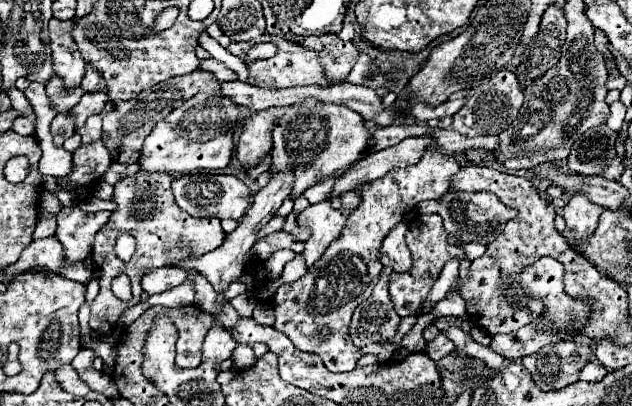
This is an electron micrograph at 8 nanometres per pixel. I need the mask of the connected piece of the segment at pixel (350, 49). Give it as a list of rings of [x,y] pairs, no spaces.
[[[286,35],[286,39],[316,51],[330,83],[344,83],[344,79],[348,77],[348,73],[352,71],[354,63],[360,57],[360,51],[354,47],[354,43],[344,41],[338,35],[310,35],[310,37]]]

